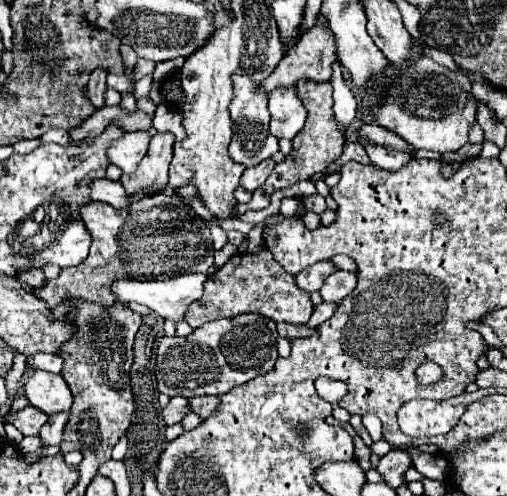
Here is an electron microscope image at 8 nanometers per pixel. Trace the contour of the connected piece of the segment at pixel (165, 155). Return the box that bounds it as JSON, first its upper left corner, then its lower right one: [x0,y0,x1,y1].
[120,133,173,195]

